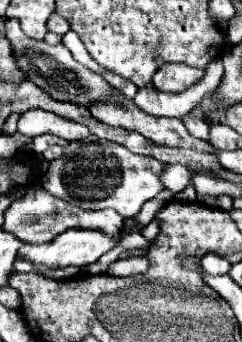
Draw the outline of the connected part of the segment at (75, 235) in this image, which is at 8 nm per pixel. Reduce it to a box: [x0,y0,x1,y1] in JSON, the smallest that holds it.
[17,219,143,267]

